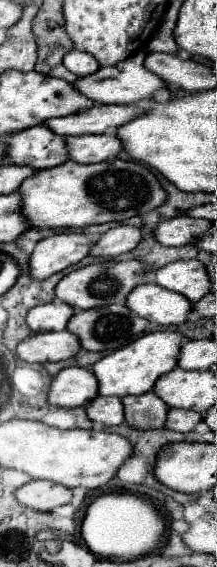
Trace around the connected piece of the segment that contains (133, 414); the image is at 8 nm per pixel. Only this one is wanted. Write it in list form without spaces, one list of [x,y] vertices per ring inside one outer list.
[[[146,392],[142,396],[126,396],[122,400],[126,422],[138,430],[162,428],[166,424],[168,406],[154,394]]]

